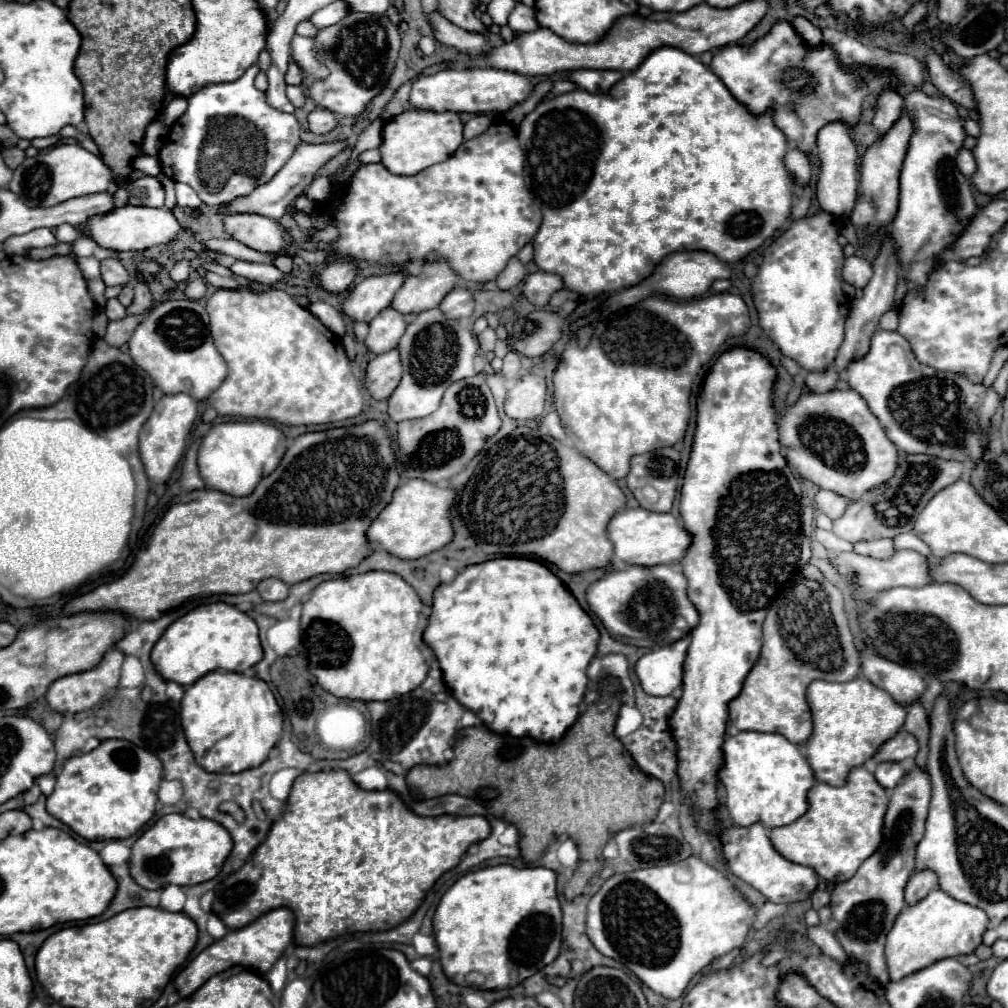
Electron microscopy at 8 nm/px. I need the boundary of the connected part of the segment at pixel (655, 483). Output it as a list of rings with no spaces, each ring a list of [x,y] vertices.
[[[665,446],[659,450],[651,450],[647,454],[637,454],[631,458],[631,470],[627,474],[627,486],[633,492],[635,500],[641,504],[641,508],[651,512],[669,512],[675,500],[677,492],[677,466],[679,466],[679,452],[673,446]]]

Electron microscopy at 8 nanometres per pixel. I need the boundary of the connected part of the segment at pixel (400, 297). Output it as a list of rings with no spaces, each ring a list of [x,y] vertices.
[[[447,260],[425,262],[419,270],[419,274],[407,276],[405,284],[391,302],[391,308],[399,310],[401,314],[419,314],[439,306],[439,302],[453,290],[459,280],[459,274],[451,270]]]

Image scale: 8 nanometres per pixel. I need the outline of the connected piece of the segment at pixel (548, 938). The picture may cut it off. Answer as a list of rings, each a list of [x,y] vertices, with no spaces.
[[[509,864],[467,872],[437,904],[433,916],[433,938],[439,948],[441,968],[453,984],[495,990],[523,982],[551,964],[561,948],[561,908],[557,900],[555,872],[543,866],[513,868]]]

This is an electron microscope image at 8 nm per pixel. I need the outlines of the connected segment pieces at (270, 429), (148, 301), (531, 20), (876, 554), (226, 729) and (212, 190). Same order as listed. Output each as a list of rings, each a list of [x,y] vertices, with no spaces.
[[[231,420],[223,424],[213,424],[207,436],[203,438],[197,454],[199,474],[213,490],[235,496],[247,496],[255,490],[261,478],[265,478],[277,468],[285,450],[285,434],[269,420]]]
[[[137,280],[135,282],[135,298],[133,298],[133,304],[127,308],[129,314],[141,314],[143,310],[147,310],[151,304],[155,304],[155,300],[151,298],[151,292],[149,292],[149,286],[147,286],[147,280]]]
[[[517,4],[511,10],[507,24],[513,32],[531,32],[531,30],[539,28],[539,24],[535,20],[535,10],[529,6],[523,6],[523,4]]]
[[[881,538],[881,540],[871,540],[871,542],[855,542],[853,552],[871,556],[871,558],[889,558],[895,552],[895,548],[889,538]]]
[[[215,670],[185,688],[181,726],[201,768],[207,772],[243,772],[267,760],[269,750],[281,738],[283,712],[263,680]]]
[[[253,64],[239,80],[227,84],[209,84],[189,96],[187,110],[161,138],[159,164],[163,174],[175,182],[189,184],[209,206],[221,206],[223,202],[229,202],[237,196],[245,196],[257,186],[269,182],[291,158],[295,146],[299,144],[299,122],[293,114],[283,114],[267,106],[265,94],[253,86],[253,78],[257,72],[259,66]]]

